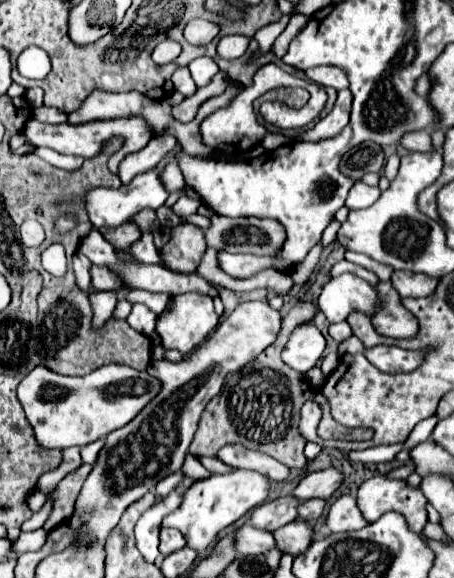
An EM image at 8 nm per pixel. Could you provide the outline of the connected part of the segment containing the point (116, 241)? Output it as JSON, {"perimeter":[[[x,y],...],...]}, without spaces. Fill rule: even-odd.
{"perimeter":[[[129,220],[129,222],[121,224],[119,228],[111,230],[111,234],[109,234],[109,230],[105,230],[105,232],[101,230],[101,234],[103,234],[115,248],[127,250],[127,248],[141,236],[141,230],[139,230],[139,226],[137,226],[133,220]]]}

